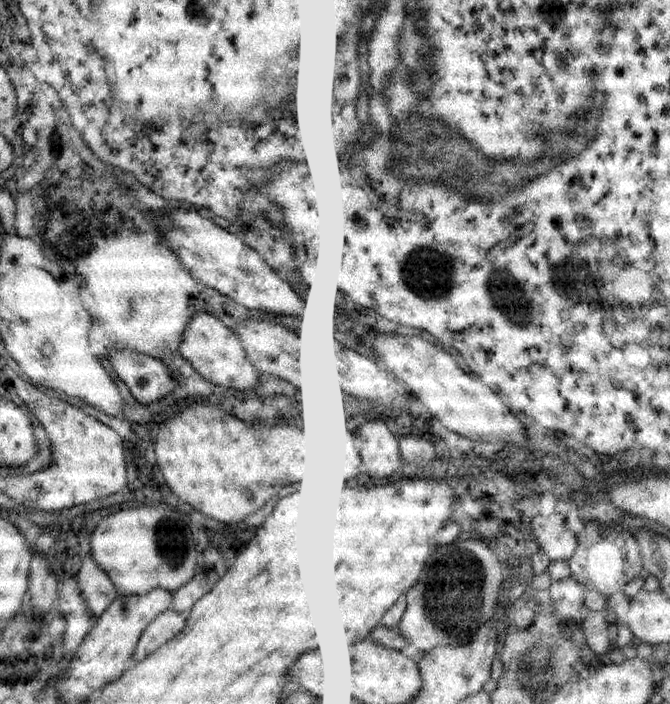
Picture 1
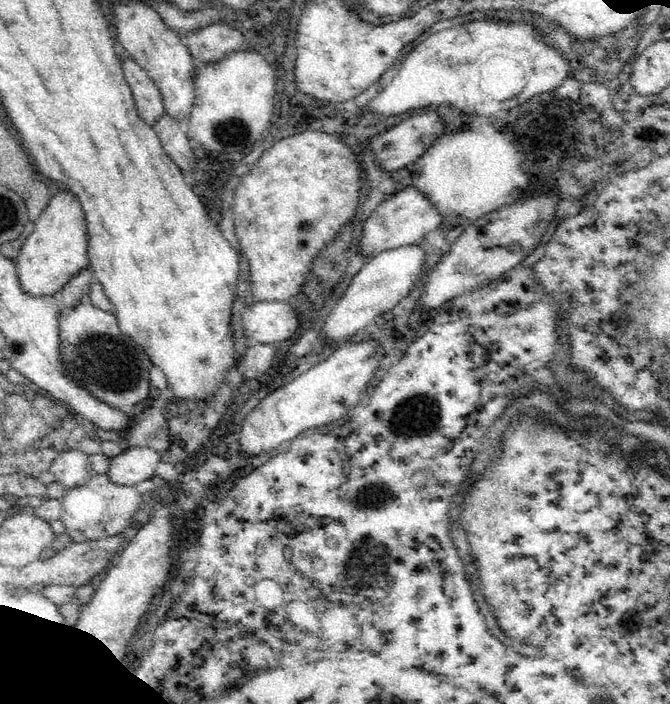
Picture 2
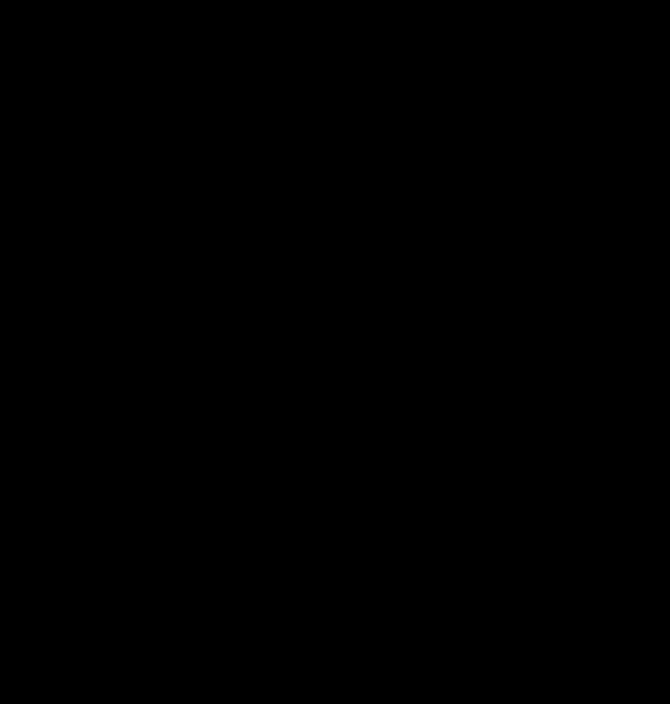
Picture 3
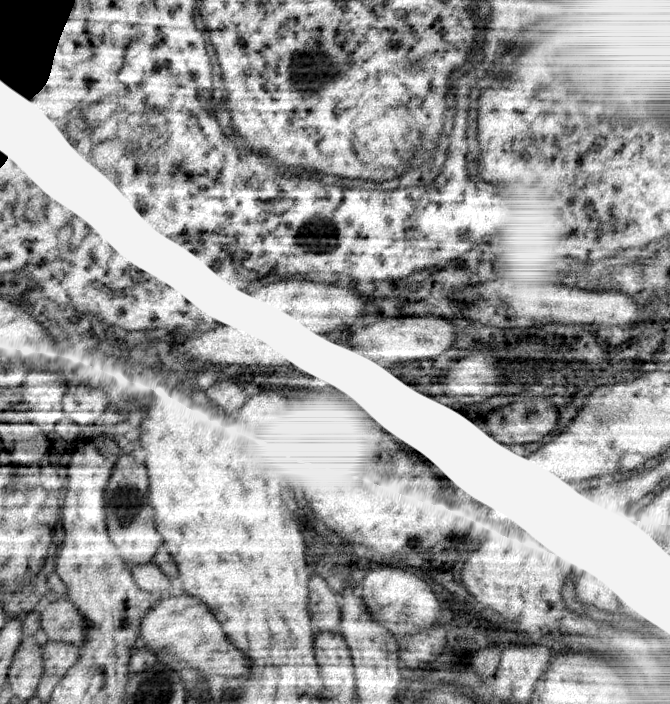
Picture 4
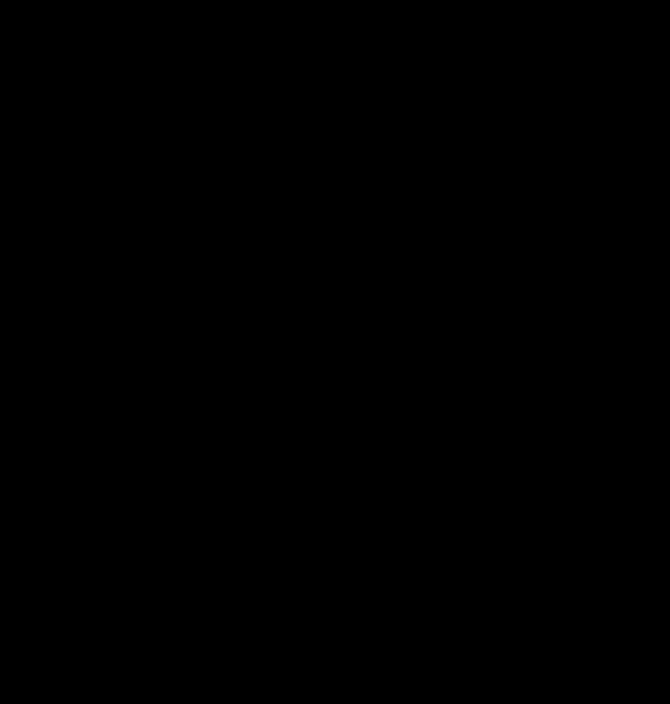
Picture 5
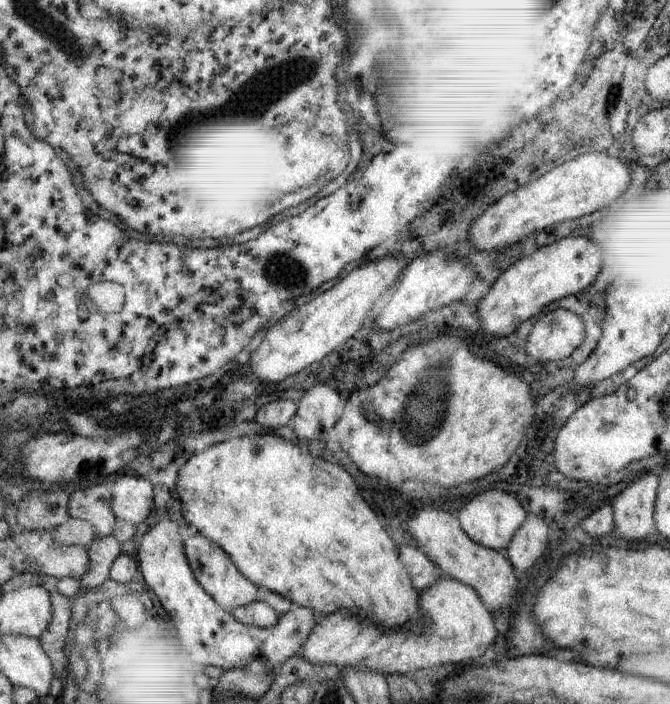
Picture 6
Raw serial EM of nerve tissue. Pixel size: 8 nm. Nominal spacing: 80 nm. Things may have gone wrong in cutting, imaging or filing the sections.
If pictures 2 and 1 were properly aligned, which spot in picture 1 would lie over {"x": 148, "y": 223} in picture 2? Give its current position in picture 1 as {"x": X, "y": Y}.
{"x": 285, "y": 588}

